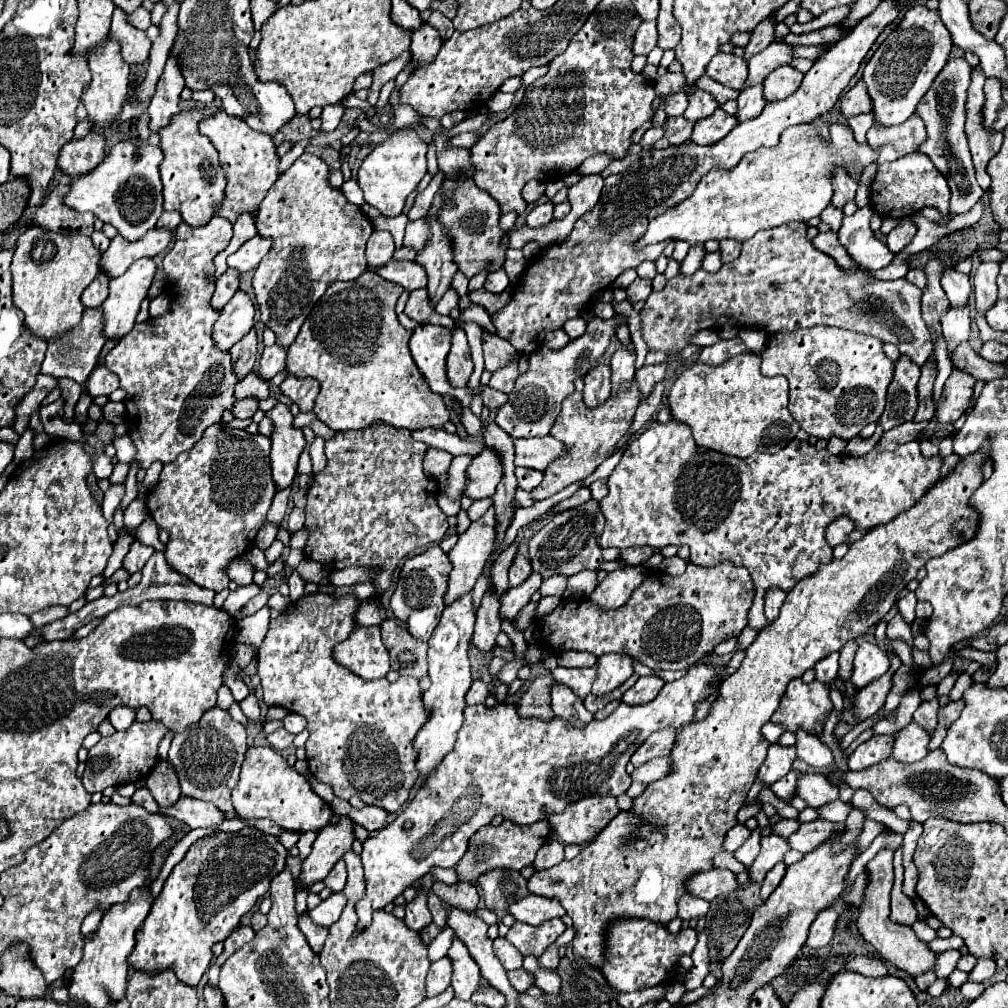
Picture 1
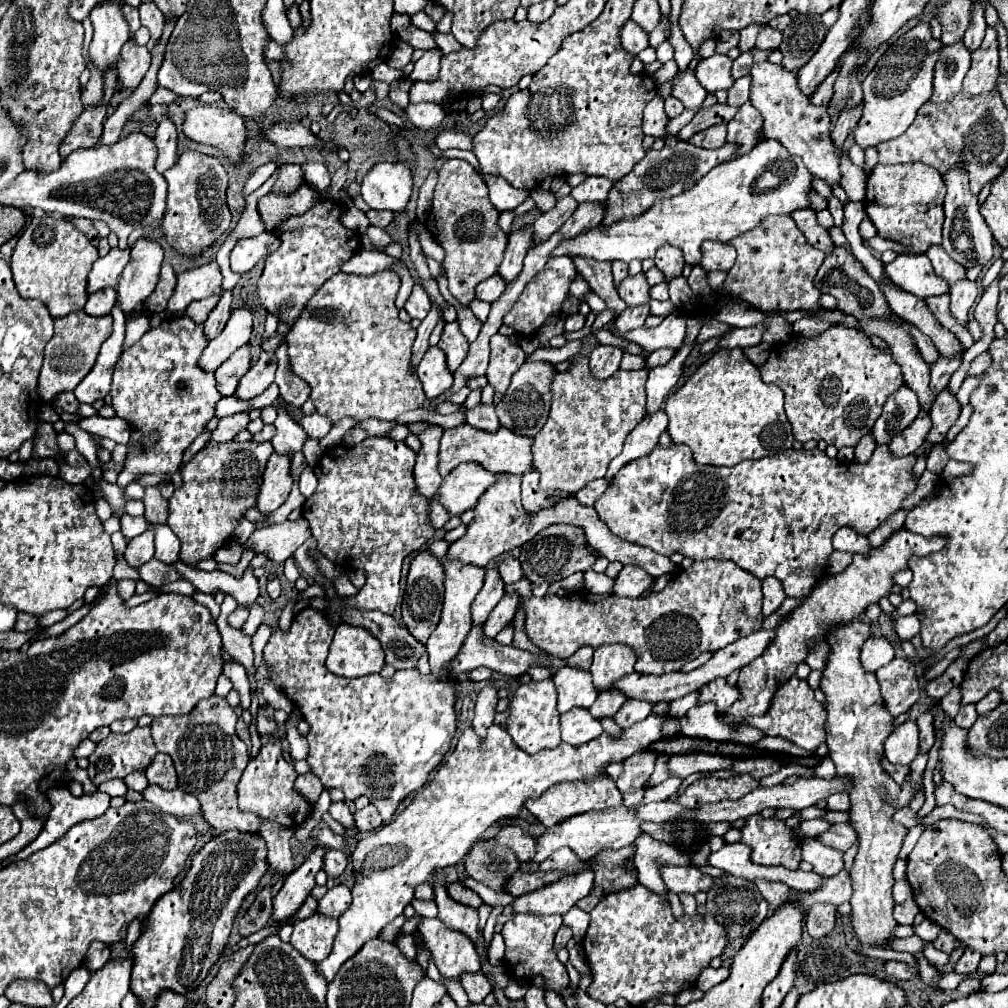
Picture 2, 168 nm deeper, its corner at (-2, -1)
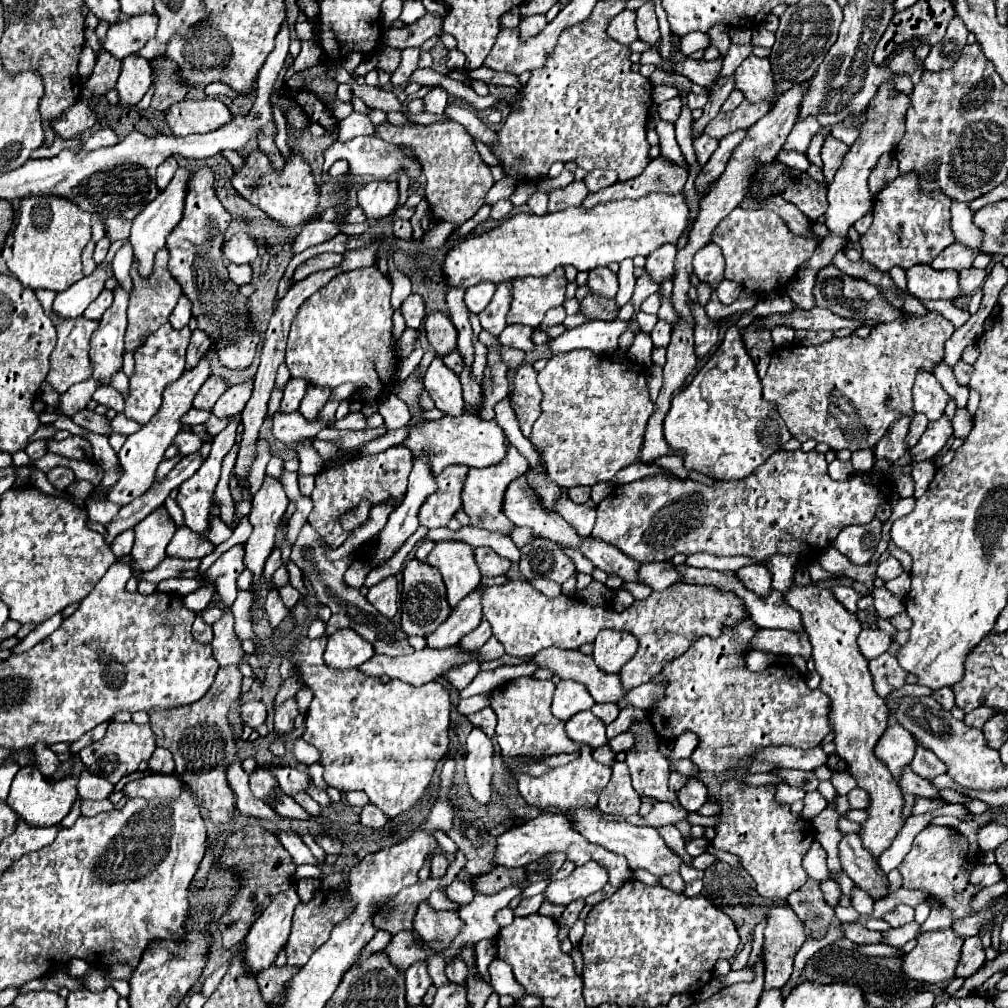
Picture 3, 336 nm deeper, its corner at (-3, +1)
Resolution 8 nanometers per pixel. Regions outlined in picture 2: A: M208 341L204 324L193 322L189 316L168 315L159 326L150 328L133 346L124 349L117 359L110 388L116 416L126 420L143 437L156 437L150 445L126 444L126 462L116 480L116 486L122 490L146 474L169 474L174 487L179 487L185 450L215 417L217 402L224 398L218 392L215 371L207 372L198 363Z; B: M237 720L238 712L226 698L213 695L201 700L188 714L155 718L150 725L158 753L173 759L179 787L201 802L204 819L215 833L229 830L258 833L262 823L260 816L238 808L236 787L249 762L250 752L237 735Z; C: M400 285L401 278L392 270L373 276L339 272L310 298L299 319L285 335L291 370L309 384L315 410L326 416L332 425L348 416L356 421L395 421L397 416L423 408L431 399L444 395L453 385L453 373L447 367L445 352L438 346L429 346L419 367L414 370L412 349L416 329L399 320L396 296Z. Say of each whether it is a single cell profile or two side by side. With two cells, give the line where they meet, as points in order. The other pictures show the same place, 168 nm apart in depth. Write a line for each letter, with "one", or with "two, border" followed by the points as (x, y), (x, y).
A: one
B: one
C: two, border (415, 370), (421, 385), (428, 400)

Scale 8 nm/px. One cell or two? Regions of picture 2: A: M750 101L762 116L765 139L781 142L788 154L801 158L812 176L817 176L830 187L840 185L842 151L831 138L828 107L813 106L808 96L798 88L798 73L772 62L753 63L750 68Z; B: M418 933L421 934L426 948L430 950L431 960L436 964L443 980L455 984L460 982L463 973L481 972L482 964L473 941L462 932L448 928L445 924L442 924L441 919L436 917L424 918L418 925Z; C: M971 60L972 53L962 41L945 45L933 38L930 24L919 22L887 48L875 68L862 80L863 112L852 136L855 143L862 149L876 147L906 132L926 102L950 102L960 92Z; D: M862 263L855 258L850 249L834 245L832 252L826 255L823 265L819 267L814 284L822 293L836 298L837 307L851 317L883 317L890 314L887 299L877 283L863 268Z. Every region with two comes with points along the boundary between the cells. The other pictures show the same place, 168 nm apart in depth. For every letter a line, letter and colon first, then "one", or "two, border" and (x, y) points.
A: one
B: one
C: two, border (946, 45), (940, 51), (934, 64), (930, 100)
D: one

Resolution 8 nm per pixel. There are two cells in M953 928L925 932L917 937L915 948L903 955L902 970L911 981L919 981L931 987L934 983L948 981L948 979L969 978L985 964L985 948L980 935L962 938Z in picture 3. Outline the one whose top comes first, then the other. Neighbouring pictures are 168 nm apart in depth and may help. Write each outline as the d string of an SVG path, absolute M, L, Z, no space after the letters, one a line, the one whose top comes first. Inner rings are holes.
M953 928L925 932L917 937L915 948L903 955L902 970L911 981L919 981L931 987L934 983L955 978L955 970L961 955L964 938L958 936Z
M980 935L966 937L962 945L958 967L955 970L957 978L969 978L985 964L985 948L980 939Z

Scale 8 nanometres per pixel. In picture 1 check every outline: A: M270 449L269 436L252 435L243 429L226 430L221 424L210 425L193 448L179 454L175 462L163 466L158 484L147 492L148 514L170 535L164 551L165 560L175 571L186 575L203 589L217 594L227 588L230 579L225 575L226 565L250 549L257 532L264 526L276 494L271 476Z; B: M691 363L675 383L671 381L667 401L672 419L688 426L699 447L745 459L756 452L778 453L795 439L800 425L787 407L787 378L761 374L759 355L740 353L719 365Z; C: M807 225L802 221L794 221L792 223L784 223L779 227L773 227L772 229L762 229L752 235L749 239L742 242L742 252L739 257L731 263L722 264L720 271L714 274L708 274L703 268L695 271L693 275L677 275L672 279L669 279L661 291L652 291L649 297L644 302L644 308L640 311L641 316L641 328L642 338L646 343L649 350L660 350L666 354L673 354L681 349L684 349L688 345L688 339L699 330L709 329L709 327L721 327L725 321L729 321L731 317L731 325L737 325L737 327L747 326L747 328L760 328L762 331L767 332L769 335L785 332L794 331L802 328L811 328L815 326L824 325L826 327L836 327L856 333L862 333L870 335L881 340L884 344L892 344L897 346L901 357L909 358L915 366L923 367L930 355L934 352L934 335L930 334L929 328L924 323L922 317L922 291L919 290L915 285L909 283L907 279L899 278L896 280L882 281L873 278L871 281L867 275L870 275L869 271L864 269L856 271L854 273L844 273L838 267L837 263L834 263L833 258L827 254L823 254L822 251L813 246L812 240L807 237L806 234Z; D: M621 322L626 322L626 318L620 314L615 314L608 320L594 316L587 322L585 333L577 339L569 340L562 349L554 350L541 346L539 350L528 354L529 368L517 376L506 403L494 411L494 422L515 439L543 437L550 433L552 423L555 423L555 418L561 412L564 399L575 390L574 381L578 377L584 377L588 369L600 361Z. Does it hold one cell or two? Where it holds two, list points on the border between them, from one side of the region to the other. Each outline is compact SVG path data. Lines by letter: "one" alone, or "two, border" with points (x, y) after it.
A: one
B: one
C: one
D: one

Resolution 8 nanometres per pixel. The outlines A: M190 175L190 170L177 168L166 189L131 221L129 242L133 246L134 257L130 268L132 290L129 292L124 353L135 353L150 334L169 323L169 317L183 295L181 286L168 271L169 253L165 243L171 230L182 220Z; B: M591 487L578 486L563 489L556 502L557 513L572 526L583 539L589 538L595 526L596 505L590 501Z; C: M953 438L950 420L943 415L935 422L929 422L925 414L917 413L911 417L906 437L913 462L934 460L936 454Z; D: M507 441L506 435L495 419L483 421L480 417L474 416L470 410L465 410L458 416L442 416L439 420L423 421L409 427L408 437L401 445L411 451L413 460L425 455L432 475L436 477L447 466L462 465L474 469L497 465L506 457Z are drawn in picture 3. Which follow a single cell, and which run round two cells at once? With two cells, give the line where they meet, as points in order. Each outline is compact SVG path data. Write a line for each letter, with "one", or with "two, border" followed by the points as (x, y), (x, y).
A: two, border (164, 247), (154, 255), (153, 266), (148, 276), (142, 276), (138, 272), (134, 256)
B: two, border (567, 489), (566, 495), (573, 502), (583, 503), (589, 501)
C: two, border (929, 422), (916, 443), (909, 448)
D: one

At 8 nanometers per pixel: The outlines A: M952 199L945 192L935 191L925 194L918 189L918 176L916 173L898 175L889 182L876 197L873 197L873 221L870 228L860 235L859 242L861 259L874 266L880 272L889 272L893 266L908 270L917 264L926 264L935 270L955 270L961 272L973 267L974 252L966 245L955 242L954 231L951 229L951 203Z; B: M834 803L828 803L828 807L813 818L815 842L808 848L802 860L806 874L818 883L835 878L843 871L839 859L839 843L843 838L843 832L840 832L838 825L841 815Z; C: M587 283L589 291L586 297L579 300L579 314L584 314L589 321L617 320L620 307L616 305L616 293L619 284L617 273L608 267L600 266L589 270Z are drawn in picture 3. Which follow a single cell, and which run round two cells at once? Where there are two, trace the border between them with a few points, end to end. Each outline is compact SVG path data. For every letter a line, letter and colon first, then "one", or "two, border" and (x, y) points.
A: two, border (955, 243), (945, 247), (929, 265)
B: two, border (815, 841), (826, 852), (826, 866), (832, 877)
C: two, border (589, 291), (600, 296), (614, 297)

